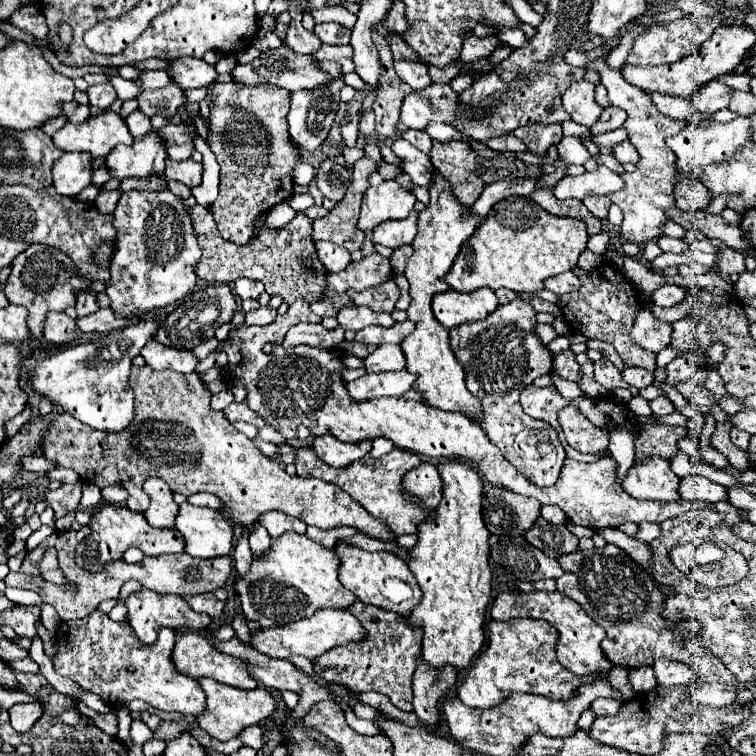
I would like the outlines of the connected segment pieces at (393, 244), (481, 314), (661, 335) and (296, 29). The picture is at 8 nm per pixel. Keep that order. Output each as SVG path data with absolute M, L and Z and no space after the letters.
M417 212L407 216L405 220L391 220L373 228L373 242L389 248L399 248L411 244L417 234Z
M477 288L469 294L447 290L433 296L433 314L449 330L471 320L483 320L499 306L491 288Z
M643 304L643 308L639 308L635 324L631 328L631 338L635 342L635 346L647 350L647 352L659 352L665 346L671 344L671 324L655 318L655 314L651 312L649 304Z
M289 2L289 14L293 18L291 22L291 28L287 30L285 38L283 38L283 44L293 50L293 52L299 52L299 54L313 54L315 50L319 50L321 46L321 40L313 34L313 32L307 32L303 26L301 26L301 8L299 8L299 2Z

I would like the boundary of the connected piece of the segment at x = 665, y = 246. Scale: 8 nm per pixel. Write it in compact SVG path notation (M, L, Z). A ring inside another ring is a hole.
M659 236L659 240L657 240L657 244L659 244L659 248L663 250L663 252L685 252L687 250L687 240L685 238L669 238L669 236Z

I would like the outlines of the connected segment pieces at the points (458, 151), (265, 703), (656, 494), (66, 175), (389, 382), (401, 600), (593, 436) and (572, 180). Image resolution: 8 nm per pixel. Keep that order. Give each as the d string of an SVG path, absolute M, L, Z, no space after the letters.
M433 140L433 148L429 152L433 168L451 184L453 196L471 206L483 192L483 172L477 162L477 154L465 142L437 142Z
M199 680L205 696L207 696L207 710L203 716L199 716L199 726L215 740L227 742L231 738L237 738L243 728L251 724L259 724L267 720L273 710L275 710L275 698L265 690L265 688L255 688L255 690L239 690L227 684L219 684L217 680Z
M647 456L647 460L633 464L623 478L623 490L641 500L679 500L679 478L671 472L669 460L661 456Z
M67 152L53 164L53 186L61 196L77 196L91 184L91 156L85 152Z
M407 370L399 372L379 372L379 374L365 374L353 382L347 382L347 390L353 402L365 402L383 396L403 396L411 390L415 382L415 374Z
M337 544L335 546L339 558L341 558L341 568L339 568L339 580L341 584L351 590L361 602L397 612L399 616L407 618L411 610L419 604L421 600L421 590L417 586L417 580L409 566L397 558L391 552L365 552L355 546L345 546Z
M567 406L559 412L559 424L565 432L567 444L573 446L575 450L583 454L587 452L595 454L599 452L599 447L602 447L602 451L607 452L609 435L591 424L575 406Z
M597 166L593 172L585 172L581 176L565 176L553 188L553 194L559 200L577 198L583 200L585 196L601 196L607 192L617 192L623 188L623 180L619 174L611 172L607 166Z

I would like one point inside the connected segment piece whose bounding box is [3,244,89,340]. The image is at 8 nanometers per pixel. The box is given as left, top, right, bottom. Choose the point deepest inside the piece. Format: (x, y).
(42, 279)

